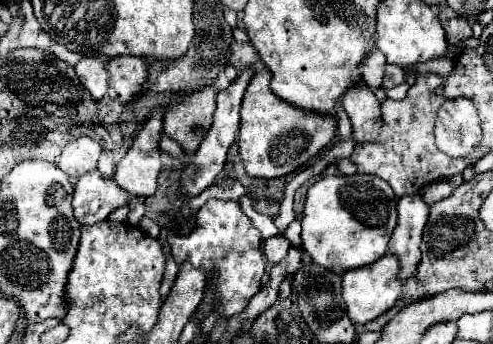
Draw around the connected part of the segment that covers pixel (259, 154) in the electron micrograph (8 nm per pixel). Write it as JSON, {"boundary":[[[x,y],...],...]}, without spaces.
{"boundary":[[[257,66],[243,96],[241,128],[237,136],[245,170],[249,176],[257,178],[279,178],[295,172],[313,156],[317,156],[327,144],[331,144],[337,132],[337,120],[333,116],[313,116],[313,112],[297,112],[297,108],[281,104],[281,100],[273,96],[269,82],[269,68]]]}

